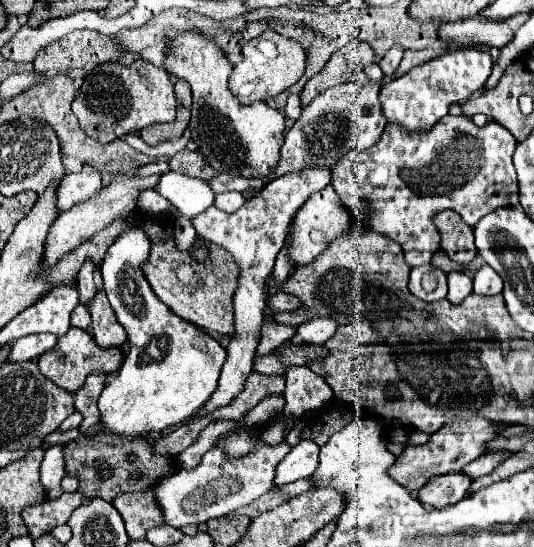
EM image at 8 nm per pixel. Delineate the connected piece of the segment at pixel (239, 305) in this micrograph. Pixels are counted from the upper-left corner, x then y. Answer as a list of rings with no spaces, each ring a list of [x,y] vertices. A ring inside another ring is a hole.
[[[314,166],[302,172],[290,172],[268,182],[252,200],[246,200],[238,212],[226,214],[216,206],[210,206],[208,210],[194,218],[194,228],[198,236],[226,248],[240,268],[238,288],[234,294],[234,334],[230,336],[230,344],[226,348],[228,358],[224,362],[218,388],[210,396],[210,402],[206,402],[206,406],[198,414],[206,414],[228,404],[242,390],[254,366],[254,354],[260,342],[260,328],[264,324],[266,308],[266,280],[272,274],[274,260],[284,246],[288,226],[298,208],[308,200],[310,194],[322,190],[326,184],[330,184],[330,170],[322,166]]]

